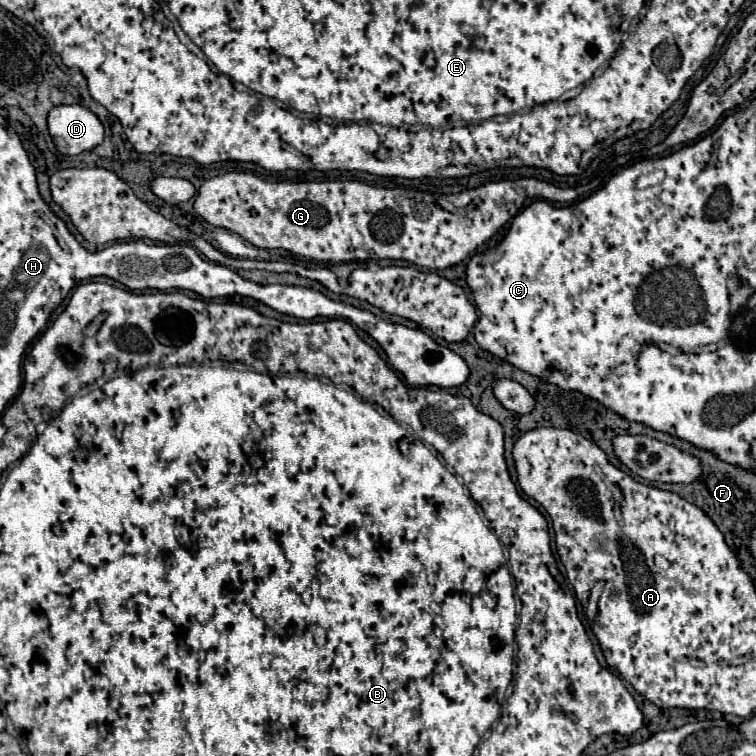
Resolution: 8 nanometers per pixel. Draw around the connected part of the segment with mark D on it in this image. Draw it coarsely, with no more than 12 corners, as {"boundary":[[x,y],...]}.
{"boundary":[[79,104],[55,106],[47,122],[61,154],[93,150],[103,124]]}

